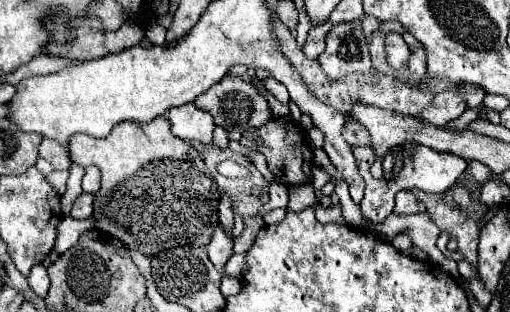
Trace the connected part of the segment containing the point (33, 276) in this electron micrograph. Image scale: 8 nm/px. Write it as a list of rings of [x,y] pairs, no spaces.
[[[40,263],[40,265],[34,265],[34,269],[30,271],[28,275],[28,283],[30,287],[38,293],[38,295],[46,295],[48,293],[48,287],[50,287],[50,279],[48,279],[48,271],[46,267]]]

